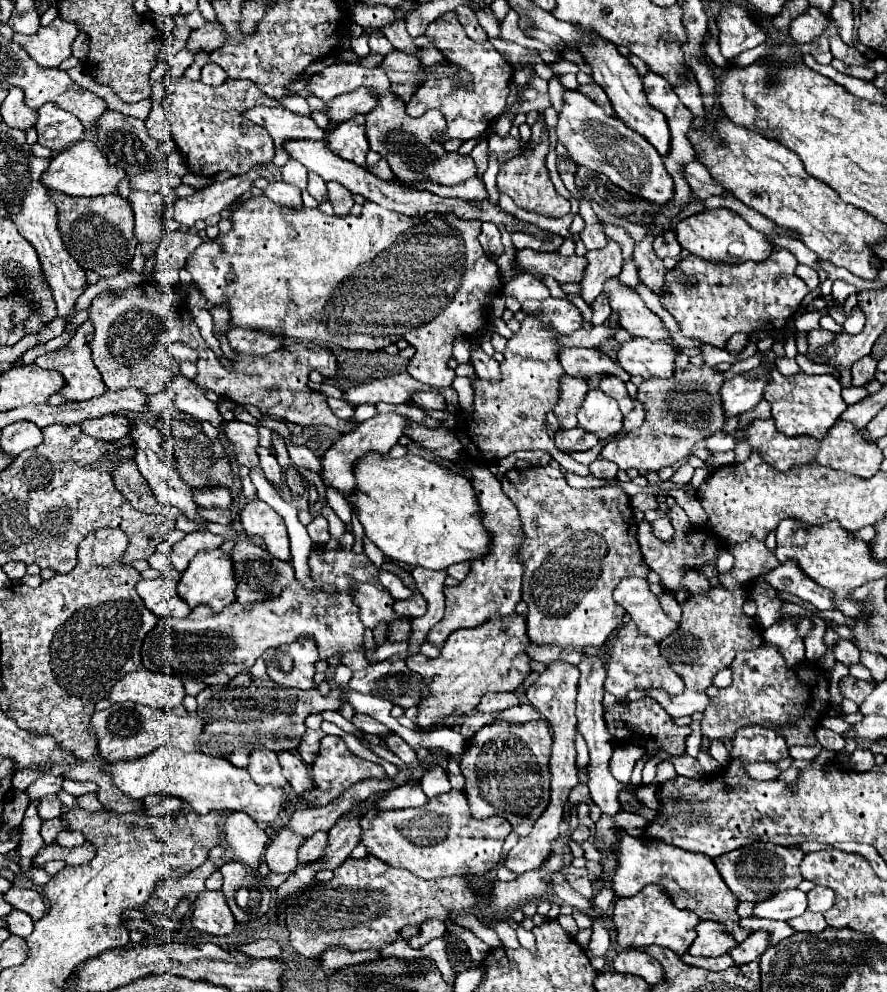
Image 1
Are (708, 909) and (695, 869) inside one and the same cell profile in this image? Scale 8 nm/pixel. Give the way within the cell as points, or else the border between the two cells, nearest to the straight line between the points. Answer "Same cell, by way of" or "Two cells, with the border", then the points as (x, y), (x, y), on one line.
Same cell, by way of (703, 889)

